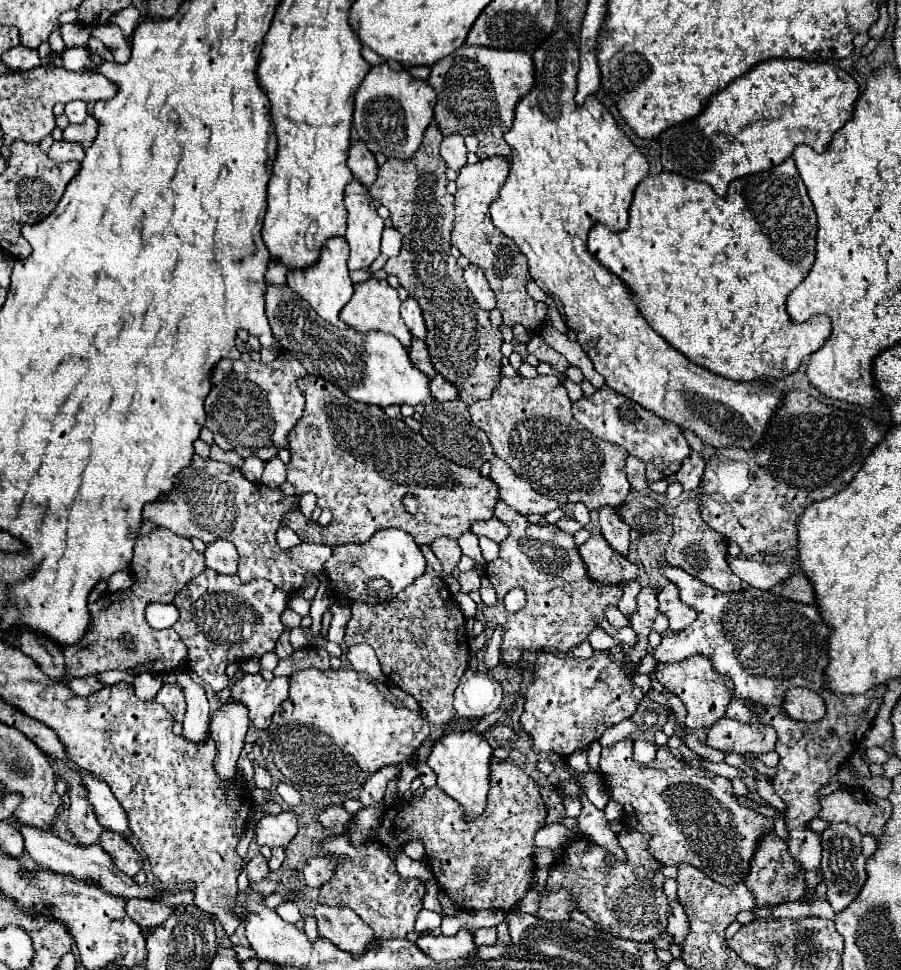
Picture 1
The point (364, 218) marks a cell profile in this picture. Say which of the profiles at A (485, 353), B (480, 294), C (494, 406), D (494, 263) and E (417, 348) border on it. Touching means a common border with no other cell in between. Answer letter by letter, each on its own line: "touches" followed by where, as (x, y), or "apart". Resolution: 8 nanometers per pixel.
A: touches (370, 194)
B: apart
C: apart
D: apart
E: apart

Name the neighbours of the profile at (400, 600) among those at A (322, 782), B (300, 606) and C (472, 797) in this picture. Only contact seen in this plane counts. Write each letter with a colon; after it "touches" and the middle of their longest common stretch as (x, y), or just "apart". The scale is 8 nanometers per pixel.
A: touches (426, 717)
B: apart
C: touches (456, 729)

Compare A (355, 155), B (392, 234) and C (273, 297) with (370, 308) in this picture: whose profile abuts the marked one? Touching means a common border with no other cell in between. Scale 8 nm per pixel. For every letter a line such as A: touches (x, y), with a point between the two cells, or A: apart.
A: apart
B: apart
C: touches (381, 332)

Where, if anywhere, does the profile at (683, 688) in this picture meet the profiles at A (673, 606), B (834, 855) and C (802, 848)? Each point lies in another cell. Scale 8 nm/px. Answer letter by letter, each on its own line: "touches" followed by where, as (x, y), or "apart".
A: apart
B: apart
C: touches (713, 667)

